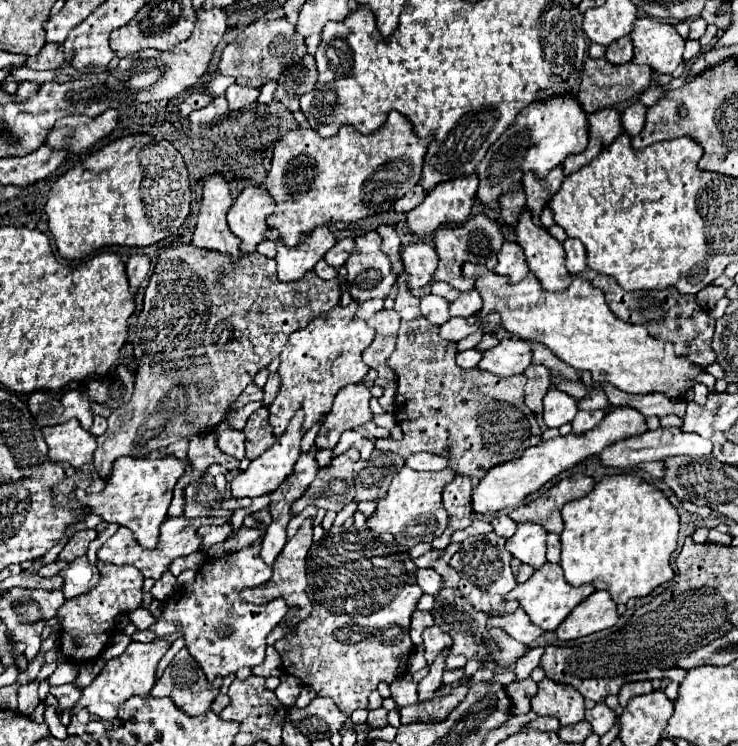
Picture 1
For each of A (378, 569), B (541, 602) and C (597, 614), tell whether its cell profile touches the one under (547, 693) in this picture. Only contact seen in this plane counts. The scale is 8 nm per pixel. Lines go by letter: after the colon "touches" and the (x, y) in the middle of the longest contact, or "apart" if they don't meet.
A: apart
B: apart
C: apart

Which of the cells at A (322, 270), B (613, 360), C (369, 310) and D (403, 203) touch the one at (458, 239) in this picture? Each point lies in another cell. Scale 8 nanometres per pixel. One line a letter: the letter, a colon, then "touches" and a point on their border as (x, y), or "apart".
A: apart
B: touches (473, 263)
C: apart
D: apart

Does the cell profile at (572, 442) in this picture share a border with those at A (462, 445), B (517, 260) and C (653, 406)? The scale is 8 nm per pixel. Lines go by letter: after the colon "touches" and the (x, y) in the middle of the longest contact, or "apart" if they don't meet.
A: touches (509, 461)
B: apart
C: touches (631, 407)

